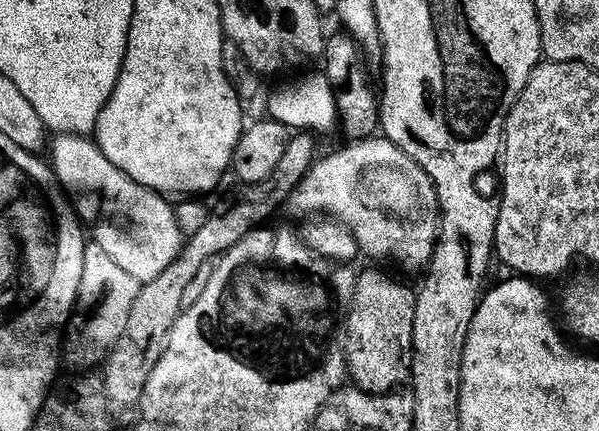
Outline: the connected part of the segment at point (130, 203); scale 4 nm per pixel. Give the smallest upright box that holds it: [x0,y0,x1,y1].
[48,134,184,284]

